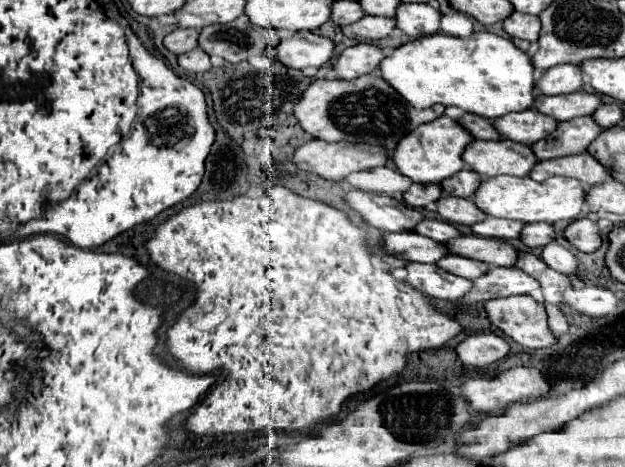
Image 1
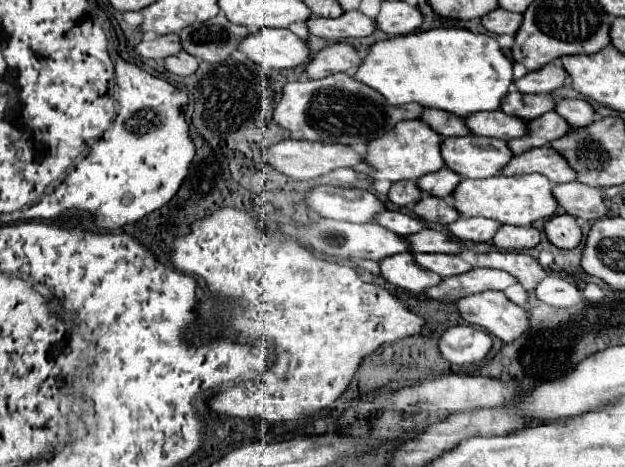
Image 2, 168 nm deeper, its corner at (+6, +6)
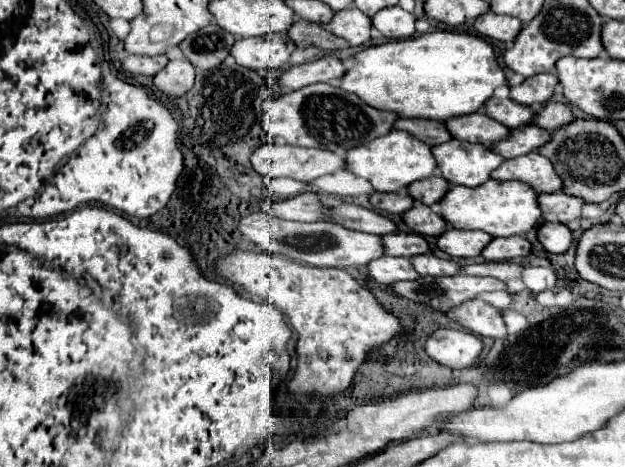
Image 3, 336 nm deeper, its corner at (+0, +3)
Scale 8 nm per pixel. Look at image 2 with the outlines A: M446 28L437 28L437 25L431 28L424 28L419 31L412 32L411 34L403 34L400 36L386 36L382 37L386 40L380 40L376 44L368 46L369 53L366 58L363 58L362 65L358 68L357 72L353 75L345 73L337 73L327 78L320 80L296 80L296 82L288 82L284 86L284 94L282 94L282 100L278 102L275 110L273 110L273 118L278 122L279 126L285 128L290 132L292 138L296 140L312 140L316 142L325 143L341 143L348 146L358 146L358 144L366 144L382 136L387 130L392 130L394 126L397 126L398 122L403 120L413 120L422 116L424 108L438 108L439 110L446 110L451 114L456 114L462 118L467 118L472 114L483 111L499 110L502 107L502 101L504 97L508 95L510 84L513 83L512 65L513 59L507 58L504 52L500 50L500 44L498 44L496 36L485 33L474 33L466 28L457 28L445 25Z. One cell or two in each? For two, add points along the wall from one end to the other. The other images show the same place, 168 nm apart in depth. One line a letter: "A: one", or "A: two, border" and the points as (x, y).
A: two, border (352, 75), (376, 89), (394, 104), (417, 102), (423, 108)

